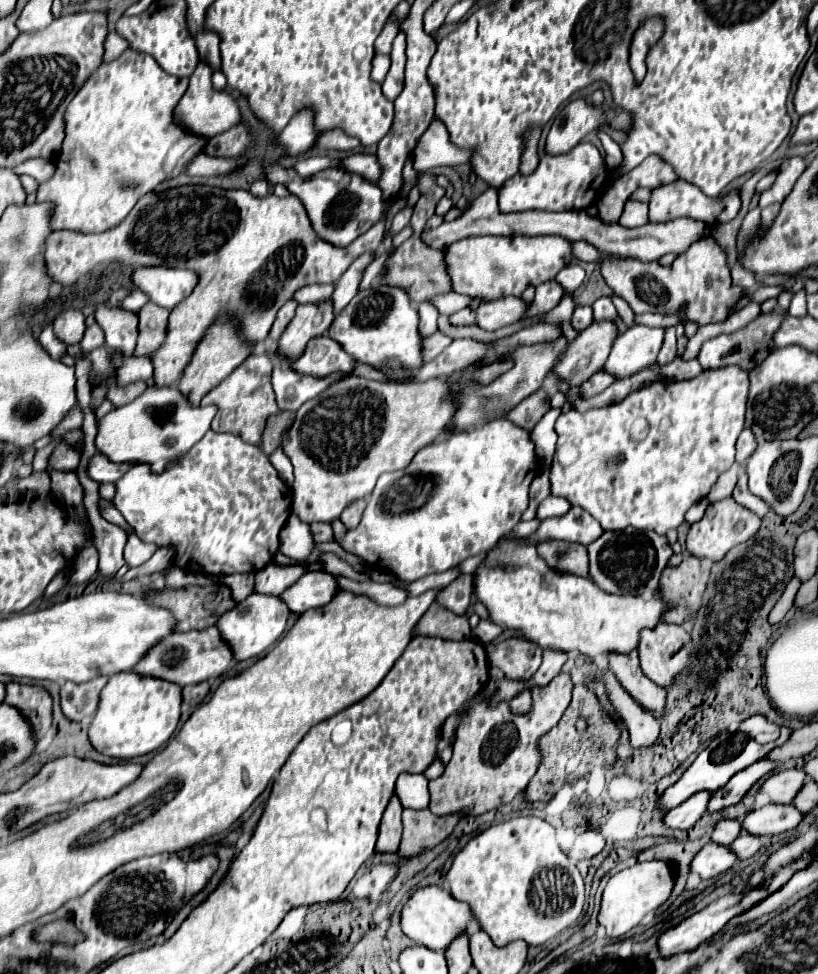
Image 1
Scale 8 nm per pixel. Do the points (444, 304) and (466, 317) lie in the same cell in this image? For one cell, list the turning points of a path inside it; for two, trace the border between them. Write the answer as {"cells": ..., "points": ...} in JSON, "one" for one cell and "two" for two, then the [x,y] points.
{"cells":"two","points":[[449,317],[451,317],[454,313],[459,312],[459,310],[466,308],[467,306],[475,306]]}

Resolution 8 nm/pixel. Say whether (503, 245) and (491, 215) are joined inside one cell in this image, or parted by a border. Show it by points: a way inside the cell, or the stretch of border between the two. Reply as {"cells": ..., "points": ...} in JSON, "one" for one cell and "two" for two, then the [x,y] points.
{"cells":"two","points":[[475,236],[534,236],[552,234],[562,236],[563,238],[566,238],[568,241],[570,241]]}

